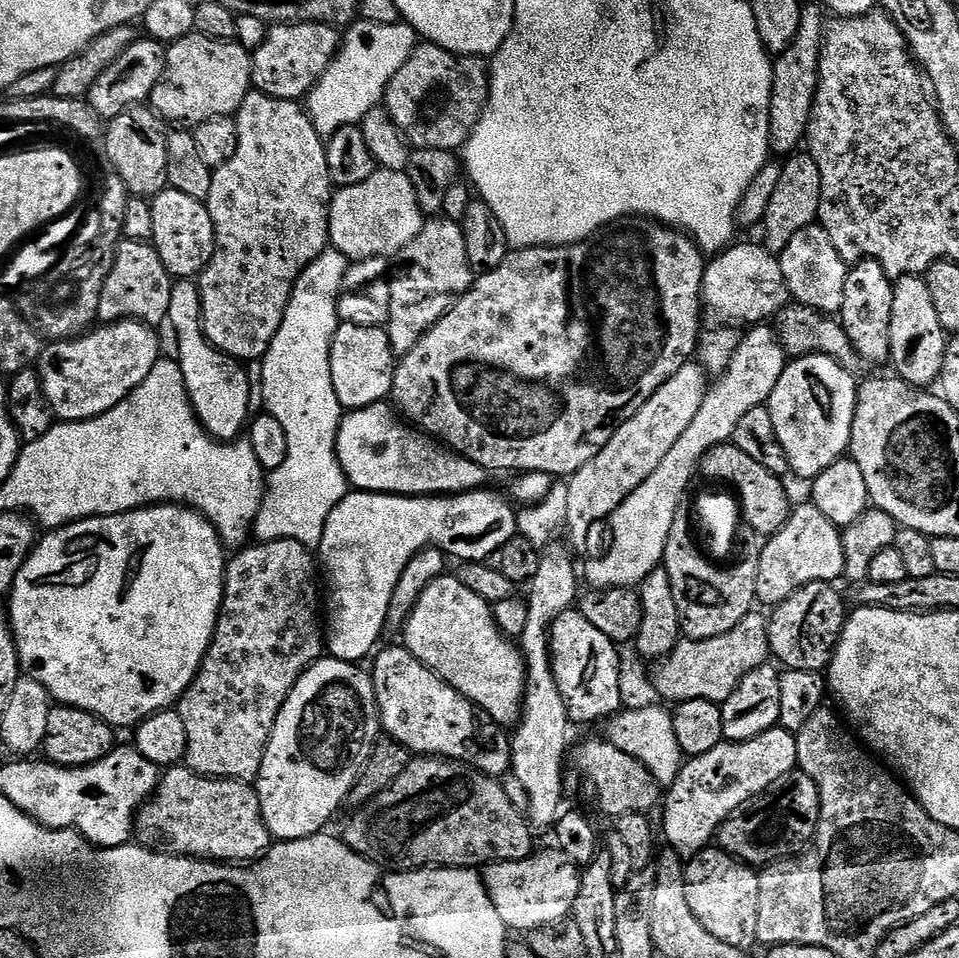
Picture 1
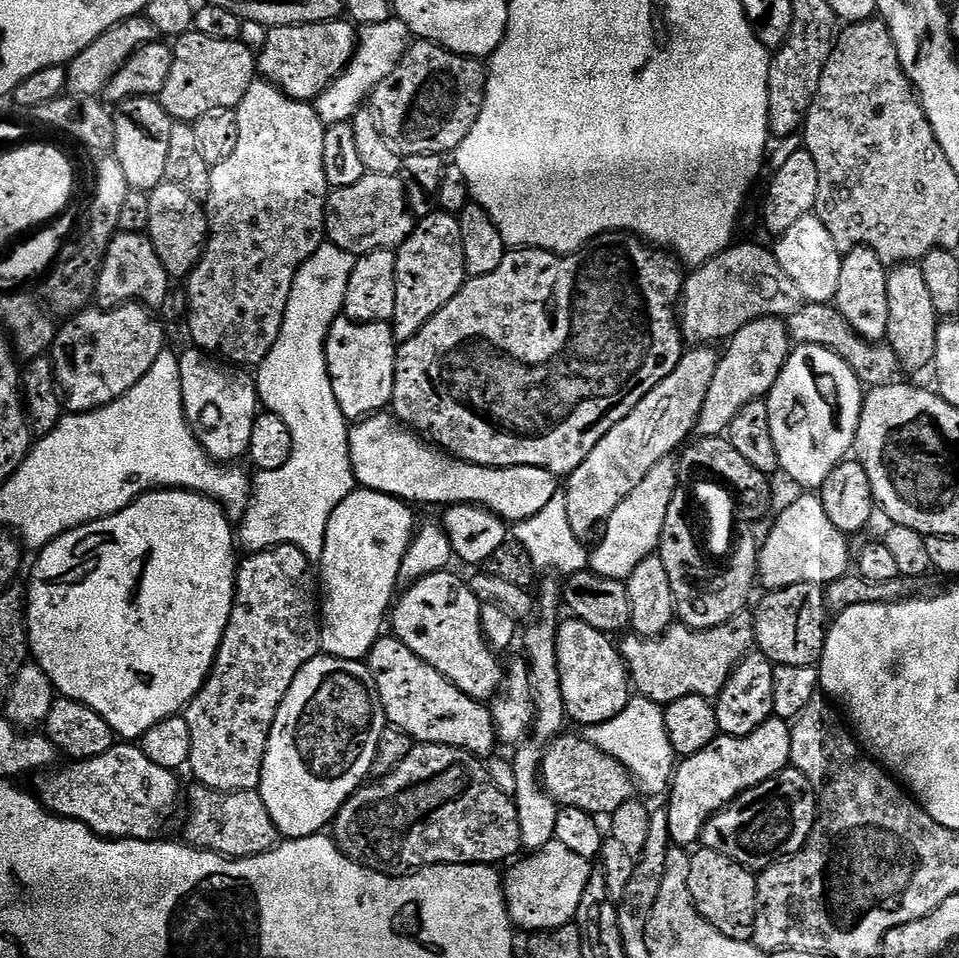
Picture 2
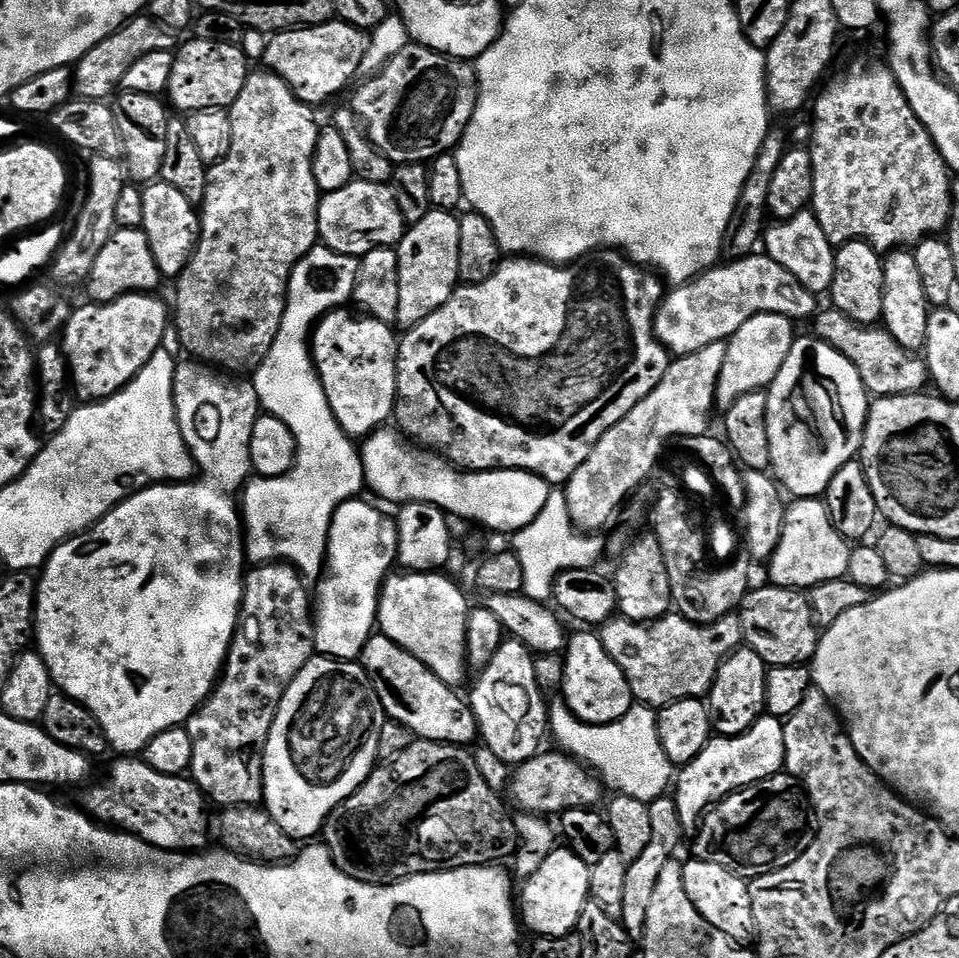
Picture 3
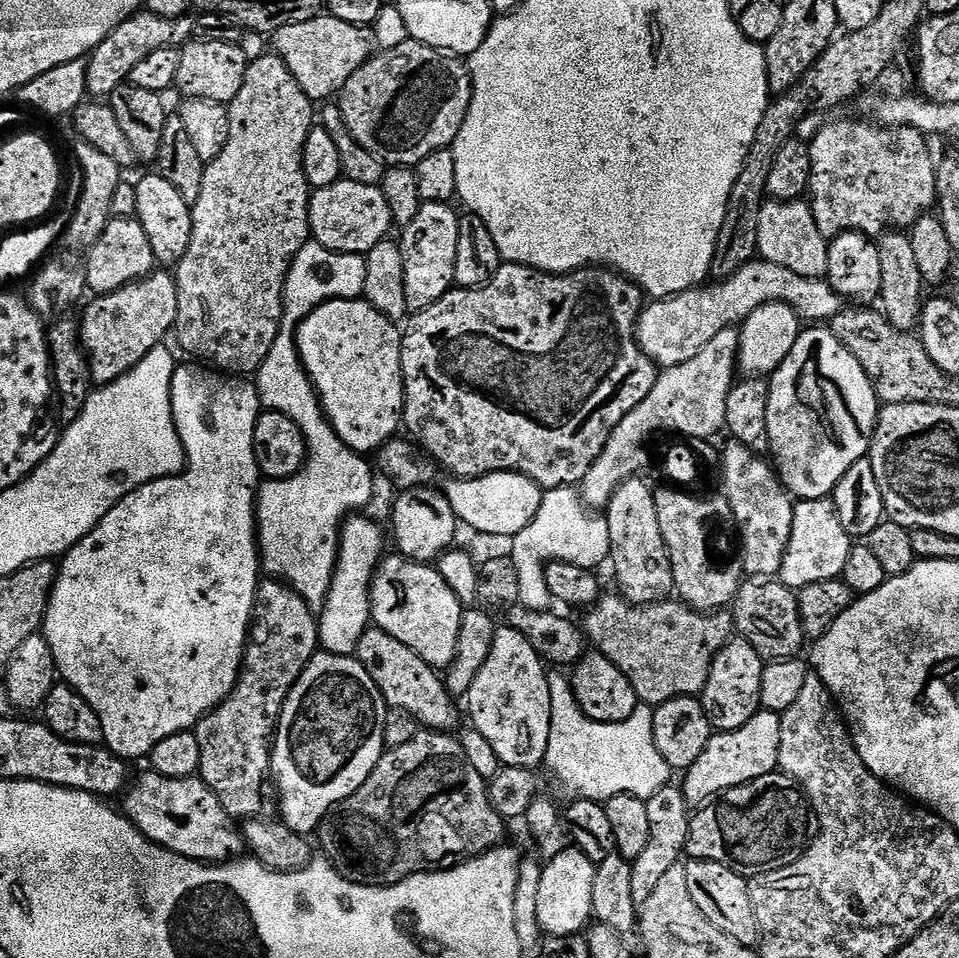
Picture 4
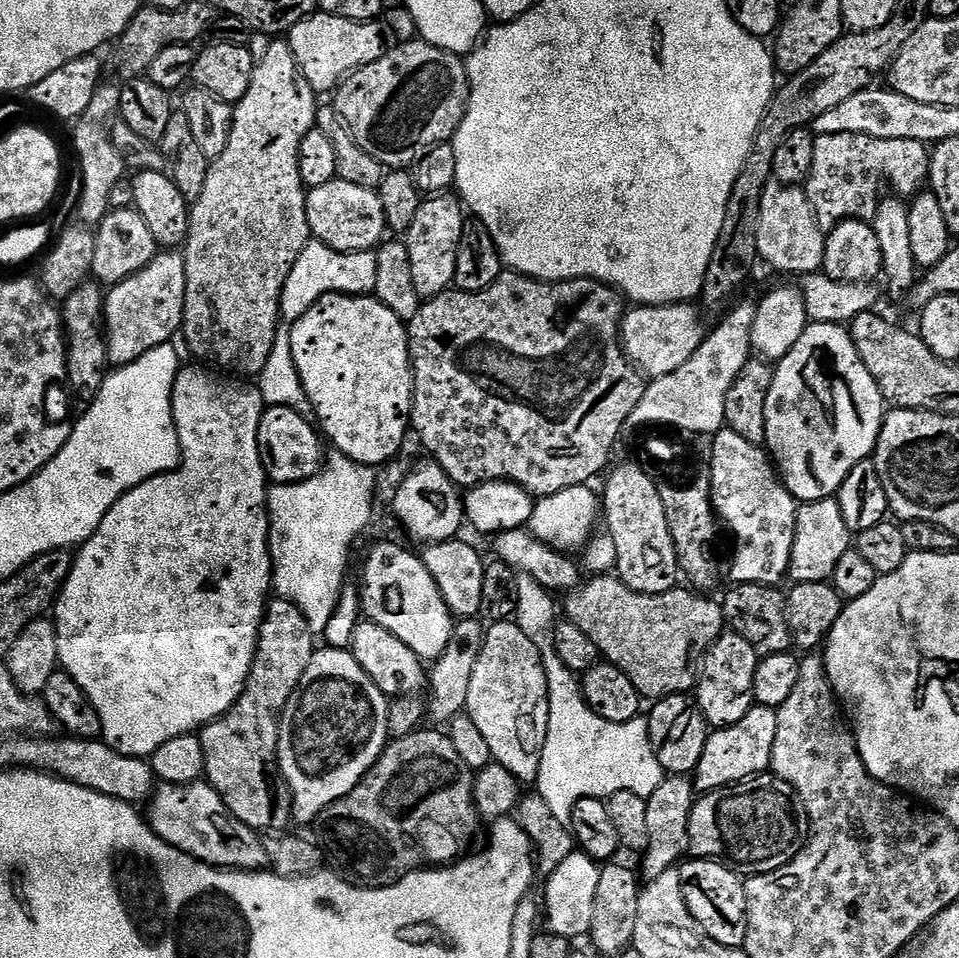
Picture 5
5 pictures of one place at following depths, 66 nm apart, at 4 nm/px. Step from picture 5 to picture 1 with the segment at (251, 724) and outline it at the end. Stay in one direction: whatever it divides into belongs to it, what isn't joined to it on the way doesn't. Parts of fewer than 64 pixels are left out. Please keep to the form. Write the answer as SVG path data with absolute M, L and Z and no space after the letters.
M261 540L237 552L240 553L227 561L224 570L224 597L212 641L191 686L178 701L178 711L186 726L187 767L199 776L252 782L262 770L262 758L286 698L304 671L325 655L326 628L322 623L322 592L320 596L316 585L318 560L313 549L297 540Z

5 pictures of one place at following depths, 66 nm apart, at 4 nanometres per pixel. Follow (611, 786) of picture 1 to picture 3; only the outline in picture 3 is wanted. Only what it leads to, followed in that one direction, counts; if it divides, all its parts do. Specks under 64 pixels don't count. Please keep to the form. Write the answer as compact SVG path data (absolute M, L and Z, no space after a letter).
M563 750L546 751L529 758L511 773L513 805L516 803L520 810L537 814L561 814L572 808L595 809L598 805L596 803L605 799L605 785L595 771L589 770L575 756Z

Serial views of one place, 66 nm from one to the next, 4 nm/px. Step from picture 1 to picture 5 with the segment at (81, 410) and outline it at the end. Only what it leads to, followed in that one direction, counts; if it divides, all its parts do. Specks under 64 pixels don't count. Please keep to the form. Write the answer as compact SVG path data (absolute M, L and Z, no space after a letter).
M160 250L156 256L149 262L141 272L134 274L130 278L126 278L120 284L113 284L107 289L104 297L104 340L108 344L108 363L113 369L126 366L130 362L138 362L138 358L142 358L142 354L146 354L150 350L154 350L154 346L162 346L169 343L173 339L172 335L181 331L184 322L184 303L186 302L186 270L184 269L184 257L176 250Z

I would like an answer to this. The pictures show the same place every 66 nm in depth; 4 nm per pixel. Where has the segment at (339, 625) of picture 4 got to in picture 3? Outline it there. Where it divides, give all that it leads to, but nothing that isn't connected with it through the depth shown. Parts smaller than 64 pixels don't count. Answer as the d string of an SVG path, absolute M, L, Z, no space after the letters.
M364 499L347 500L331 519L324 572L314 594L315 646L319 655L333 660L355 660L375 631L381 586L397 561L395 519Z

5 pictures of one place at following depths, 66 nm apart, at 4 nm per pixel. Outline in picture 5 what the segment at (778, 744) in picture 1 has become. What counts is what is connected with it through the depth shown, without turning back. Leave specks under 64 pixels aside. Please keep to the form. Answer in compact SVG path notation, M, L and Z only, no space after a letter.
M754 706L742 722L734 722L729 728L715 729L702 750L702 758L694 773L694 783L701 793L712 792L716 788L727 788L741 784L769 771L774 750L774 734L778 734L778 718L775 708Z

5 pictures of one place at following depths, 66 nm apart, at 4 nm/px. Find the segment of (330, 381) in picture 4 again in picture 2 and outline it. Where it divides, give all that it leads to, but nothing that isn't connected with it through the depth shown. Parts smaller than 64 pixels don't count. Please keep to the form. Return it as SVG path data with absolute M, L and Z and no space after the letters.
M337 318L330 326L328 341L324 344L324 357L328 363L326 376L332 381L334 398L338 398L342 414L350 422L359 422L366 416L383 413L391 405L397 347L398 341L387 323L359 324L347 318Z

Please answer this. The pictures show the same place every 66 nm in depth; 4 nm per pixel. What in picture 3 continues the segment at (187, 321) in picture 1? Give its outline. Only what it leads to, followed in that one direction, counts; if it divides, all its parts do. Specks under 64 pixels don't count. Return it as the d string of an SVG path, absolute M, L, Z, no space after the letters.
M192 358L185 361L177 363L174 374L176 417L197 469L208 476L237 476L240 482L247 481L252 472L250 434L254 434L254 422L262 412L255 383L221 374Z

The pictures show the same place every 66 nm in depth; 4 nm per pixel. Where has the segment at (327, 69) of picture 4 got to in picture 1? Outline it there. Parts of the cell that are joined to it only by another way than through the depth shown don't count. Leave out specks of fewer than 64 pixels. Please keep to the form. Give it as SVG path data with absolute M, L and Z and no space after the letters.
M330 24L271 25L266 42L252 52L253 89L270 98L303 101L322 74L326 74L341 43L341 33Z

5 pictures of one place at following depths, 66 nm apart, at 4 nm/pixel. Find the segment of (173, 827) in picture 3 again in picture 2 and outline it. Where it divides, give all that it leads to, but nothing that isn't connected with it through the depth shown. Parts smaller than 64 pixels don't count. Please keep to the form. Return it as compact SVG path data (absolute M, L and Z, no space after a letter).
M116 742L106 754L98 758L78 760L67 765L61 772L53 771L48 781L38 791L38 799L45 808L63 816L66 820L77 820L87 826L97 836L110 840L154 840L168 824L168 819L176 812L176 803L181 803L180 780L171 768L157 766L150 762L136 742Z

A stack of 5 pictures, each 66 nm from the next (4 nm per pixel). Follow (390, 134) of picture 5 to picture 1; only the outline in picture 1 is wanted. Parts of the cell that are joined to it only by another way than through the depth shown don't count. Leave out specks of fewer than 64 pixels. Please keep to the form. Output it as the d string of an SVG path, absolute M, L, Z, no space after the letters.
M427 42L417 46L406 66L390 78L382 104L413 149L463 149L488 105L490 68L481 57L460 56Z

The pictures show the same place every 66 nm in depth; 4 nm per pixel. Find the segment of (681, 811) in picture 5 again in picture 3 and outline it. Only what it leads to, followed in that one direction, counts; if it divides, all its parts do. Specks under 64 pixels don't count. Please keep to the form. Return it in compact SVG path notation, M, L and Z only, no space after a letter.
M665 794L648 804L650 810L650 842L638 858L634 858L626 870L626 883L624 896L622 897L622 914L619 919L628 932L628 936L634 942L644 939L644 927L646 926L646 910L658 886L658 878L666 862L670 862L677 855L676 847L680 844L682 829L678 818L678 806L671 795Z

